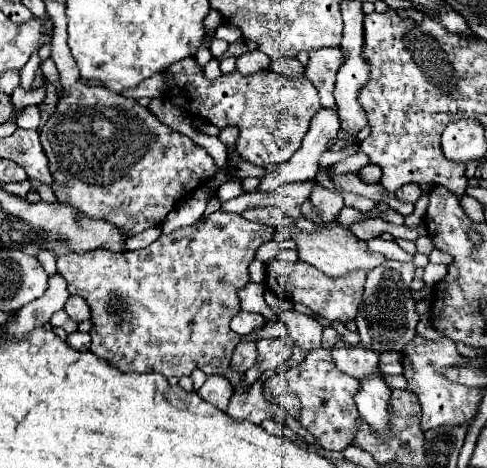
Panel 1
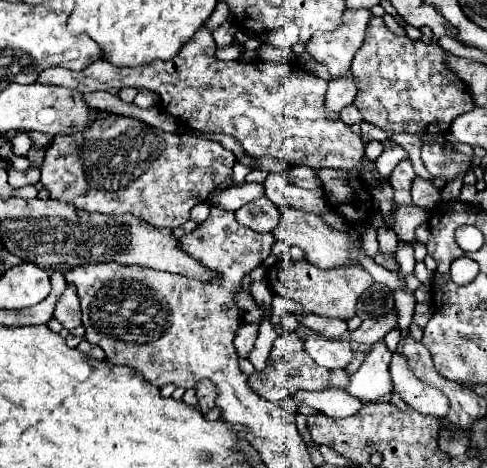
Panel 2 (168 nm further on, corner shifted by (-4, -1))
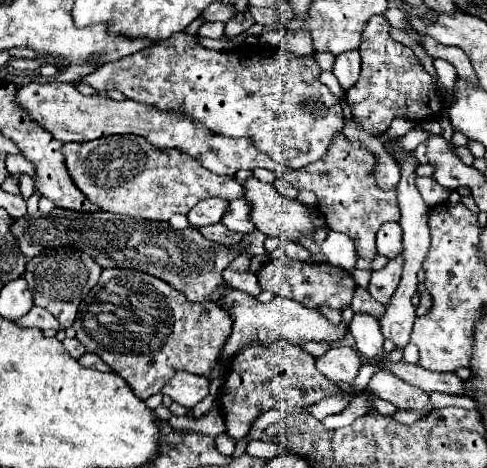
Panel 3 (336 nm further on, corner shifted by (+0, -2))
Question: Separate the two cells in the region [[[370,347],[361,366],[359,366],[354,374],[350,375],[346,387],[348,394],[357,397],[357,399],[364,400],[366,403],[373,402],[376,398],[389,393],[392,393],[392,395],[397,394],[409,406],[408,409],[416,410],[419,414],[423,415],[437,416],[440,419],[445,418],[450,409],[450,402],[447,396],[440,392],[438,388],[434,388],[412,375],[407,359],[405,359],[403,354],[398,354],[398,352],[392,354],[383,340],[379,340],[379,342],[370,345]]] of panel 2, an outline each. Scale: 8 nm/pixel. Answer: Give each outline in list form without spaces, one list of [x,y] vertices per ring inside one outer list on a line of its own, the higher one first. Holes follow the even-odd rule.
[[[383,340],[370,347],[361,366],[350,375],[346,387],[348,394],[366,403],[392,393],[392,380],[388,371],[392,353]]]
[[[394,352],[389,364],[389,375],[392,380],[392,395],[400,396],[407,404],[419,414],[437,416],[443,419],[449,413],[449,400],[438,388],[422,382],[420,378],[412,375],[403,354]]]

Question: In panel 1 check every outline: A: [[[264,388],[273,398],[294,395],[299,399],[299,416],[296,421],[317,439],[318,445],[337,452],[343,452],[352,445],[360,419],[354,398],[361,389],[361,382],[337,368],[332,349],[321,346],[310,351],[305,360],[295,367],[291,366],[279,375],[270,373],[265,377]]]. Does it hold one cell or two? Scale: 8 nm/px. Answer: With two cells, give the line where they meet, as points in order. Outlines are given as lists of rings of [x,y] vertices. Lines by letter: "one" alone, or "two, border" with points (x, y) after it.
A: one

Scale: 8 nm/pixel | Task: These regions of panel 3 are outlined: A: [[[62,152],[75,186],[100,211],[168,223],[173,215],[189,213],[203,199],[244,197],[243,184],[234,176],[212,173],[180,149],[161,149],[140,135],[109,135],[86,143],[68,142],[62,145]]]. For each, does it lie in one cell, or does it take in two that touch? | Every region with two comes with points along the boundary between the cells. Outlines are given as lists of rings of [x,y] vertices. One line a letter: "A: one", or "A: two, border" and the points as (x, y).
A: one

